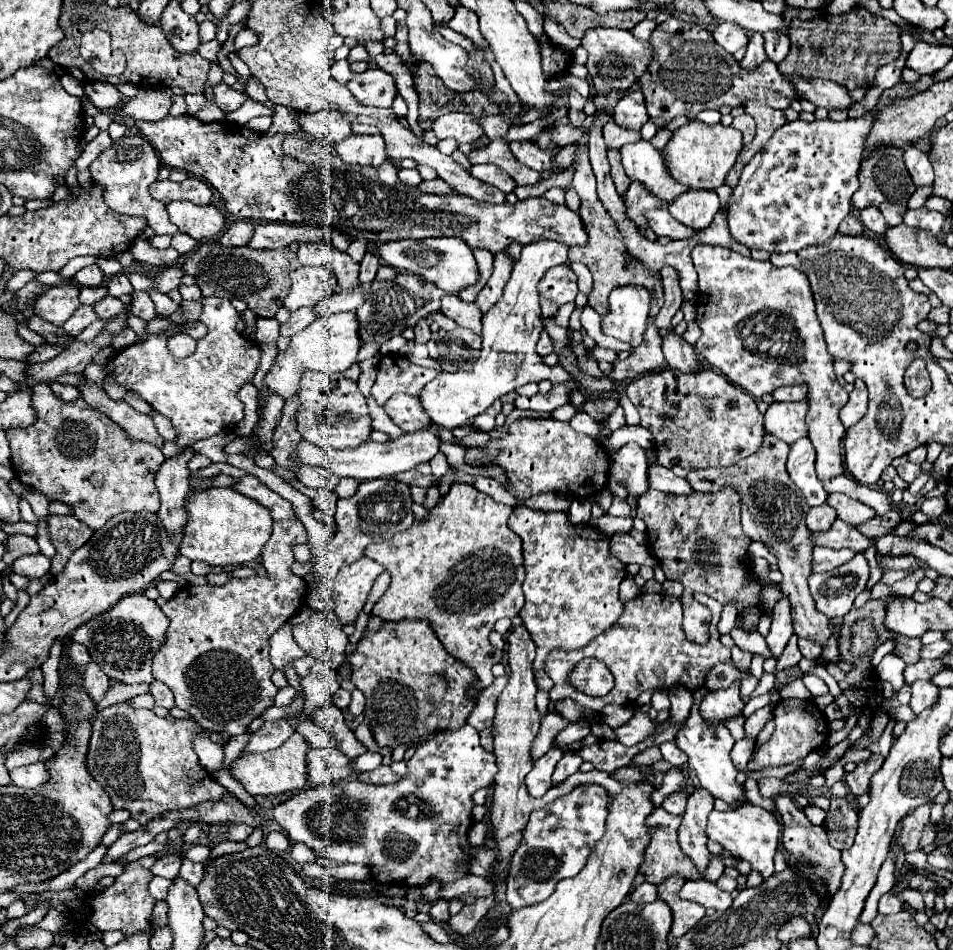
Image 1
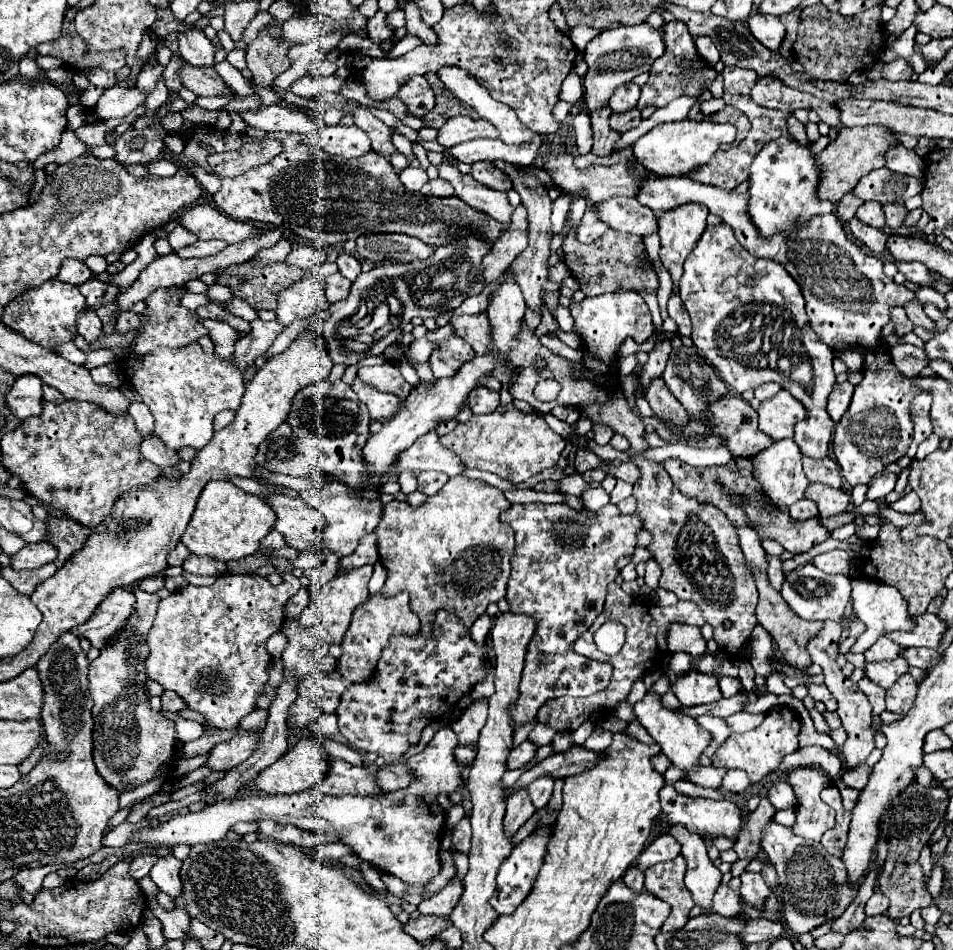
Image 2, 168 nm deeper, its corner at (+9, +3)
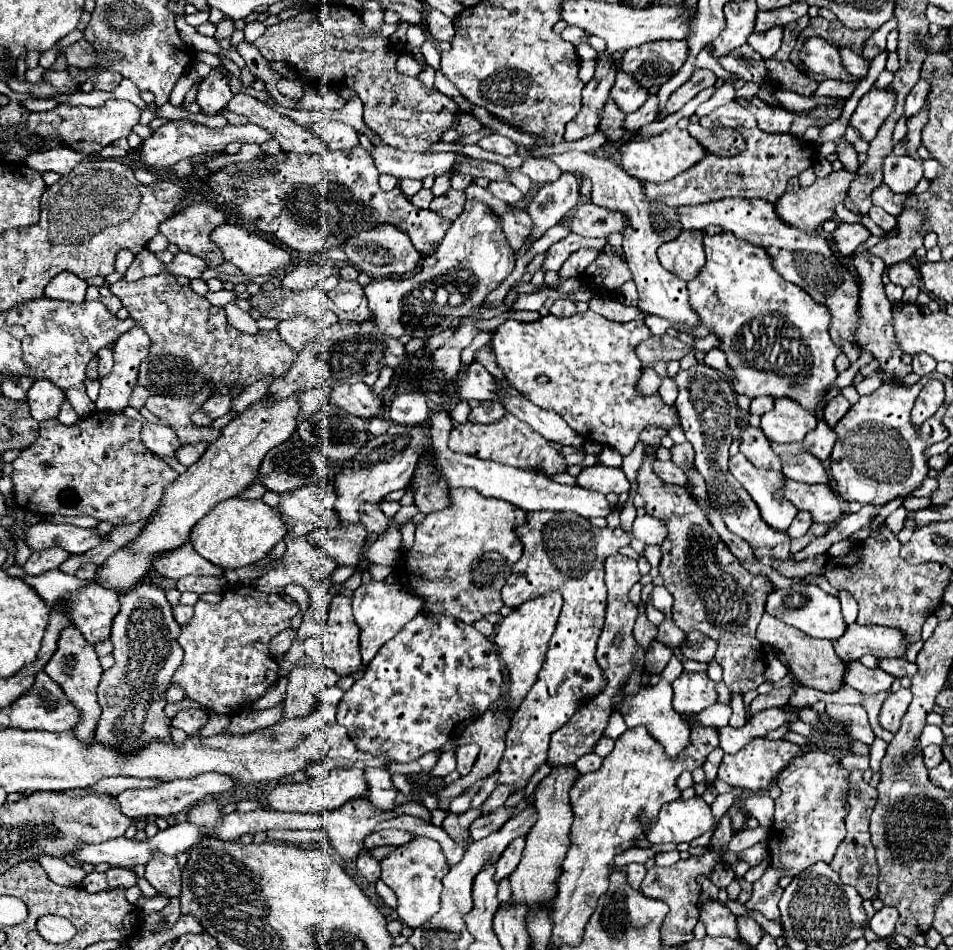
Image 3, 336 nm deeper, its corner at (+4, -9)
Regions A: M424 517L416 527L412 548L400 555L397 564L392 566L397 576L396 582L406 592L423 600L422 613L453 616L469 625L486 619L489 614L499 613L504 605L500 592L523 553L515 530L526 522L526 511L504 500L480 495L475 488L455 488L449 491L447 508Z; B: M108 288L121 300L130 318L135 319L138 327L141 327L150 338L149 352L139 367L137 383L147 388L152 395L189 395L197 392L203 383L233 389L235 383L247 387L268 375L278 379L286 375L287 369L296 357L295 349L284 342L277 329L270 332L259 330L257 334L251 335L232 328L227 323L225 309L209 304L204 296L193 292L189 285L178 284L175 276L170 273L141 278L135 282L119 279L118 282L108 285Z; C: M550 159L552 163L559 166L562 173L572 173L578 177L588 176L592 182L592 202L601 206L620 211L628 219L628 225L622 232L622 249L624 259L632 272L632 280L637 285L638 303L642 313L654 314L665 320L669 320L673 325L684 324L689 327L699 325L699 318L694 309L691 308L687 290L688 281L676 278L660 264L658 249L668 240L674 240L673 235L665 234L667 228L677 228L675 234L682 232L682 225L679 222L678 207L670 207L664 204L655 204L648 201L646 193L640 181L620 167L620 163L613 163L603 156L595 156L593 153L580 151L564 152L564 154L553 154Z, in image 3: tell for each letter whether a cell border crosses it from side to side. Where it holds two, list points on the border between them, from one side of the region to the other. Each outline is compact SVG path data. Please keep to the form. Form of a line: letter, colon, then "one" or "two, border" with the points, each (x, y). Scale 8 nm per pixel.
A: one
B: one
C: one

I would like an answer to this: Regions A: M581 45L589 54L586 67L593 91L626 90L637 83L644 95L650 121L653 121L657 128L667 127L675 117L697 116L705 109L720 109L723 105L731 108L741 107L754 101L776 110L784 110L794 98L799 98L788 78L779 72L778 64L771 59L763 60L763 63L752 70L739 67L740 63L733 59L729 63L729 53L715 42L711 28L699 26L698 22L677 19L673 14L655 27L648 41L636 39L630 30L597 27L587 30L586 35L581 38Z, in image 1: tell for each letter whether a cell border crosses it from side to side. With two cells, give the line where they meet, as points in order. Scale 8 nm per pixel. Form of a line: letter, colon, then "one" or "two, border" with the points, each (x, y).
A: two, border (648, 41), (652, 50), (650, 61), (636, 79), (636, 82)

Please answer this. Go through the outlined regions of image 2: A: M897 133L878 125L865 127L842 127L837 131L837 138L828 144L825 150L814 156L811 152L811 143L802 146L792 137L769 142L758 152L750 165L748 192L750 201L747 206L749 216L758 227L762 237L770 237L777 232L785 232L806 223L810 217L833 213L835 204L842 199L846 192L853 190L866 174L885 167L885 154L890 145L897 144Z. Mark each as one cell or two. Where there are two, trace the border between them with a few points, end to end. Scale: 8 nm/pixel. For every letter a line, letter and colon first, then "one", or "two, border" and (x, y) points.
A: two, border (816, 156), (819, 177), (817, 179), (815, 195), (819, 199), (829, 200), (834, 204)

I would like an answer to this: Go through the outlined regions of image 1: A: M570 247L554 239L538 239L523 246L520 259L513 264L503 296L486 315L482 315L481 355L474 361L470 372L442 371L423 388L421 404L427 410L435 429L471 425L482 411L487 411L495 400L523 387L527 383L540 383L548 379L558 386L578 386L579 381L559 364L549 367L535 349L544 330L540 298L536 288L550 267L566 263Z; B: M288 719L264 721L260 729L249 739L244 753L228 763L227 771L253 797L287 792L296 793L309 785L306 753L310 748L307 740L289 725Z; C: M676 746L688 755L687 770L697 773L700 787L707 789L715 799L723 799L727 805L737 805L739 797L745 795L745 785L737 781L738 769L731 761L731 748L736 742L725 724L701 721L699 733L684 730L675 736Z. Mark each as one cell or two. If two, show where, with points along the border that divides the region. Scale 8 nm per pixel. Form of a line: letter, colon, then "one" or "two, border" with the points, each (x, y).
A: one
B: two, border (294, 732), (272, 749), (262, 752), (244, 752)
C: one

